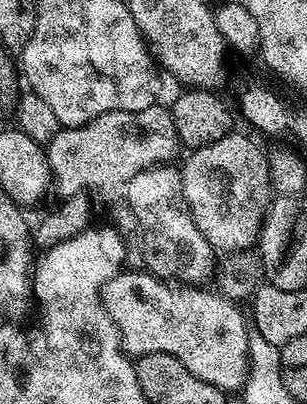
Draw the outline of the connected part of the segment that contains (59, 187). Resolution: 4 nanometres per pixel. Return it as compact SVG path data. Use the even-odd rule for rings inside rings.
M154 104L145 110L106 112L81 126L61 128L46 144L52 186L61 199L89 191L90 186L123 187L138 172L157 164L168 164L182 150L167 105Z

